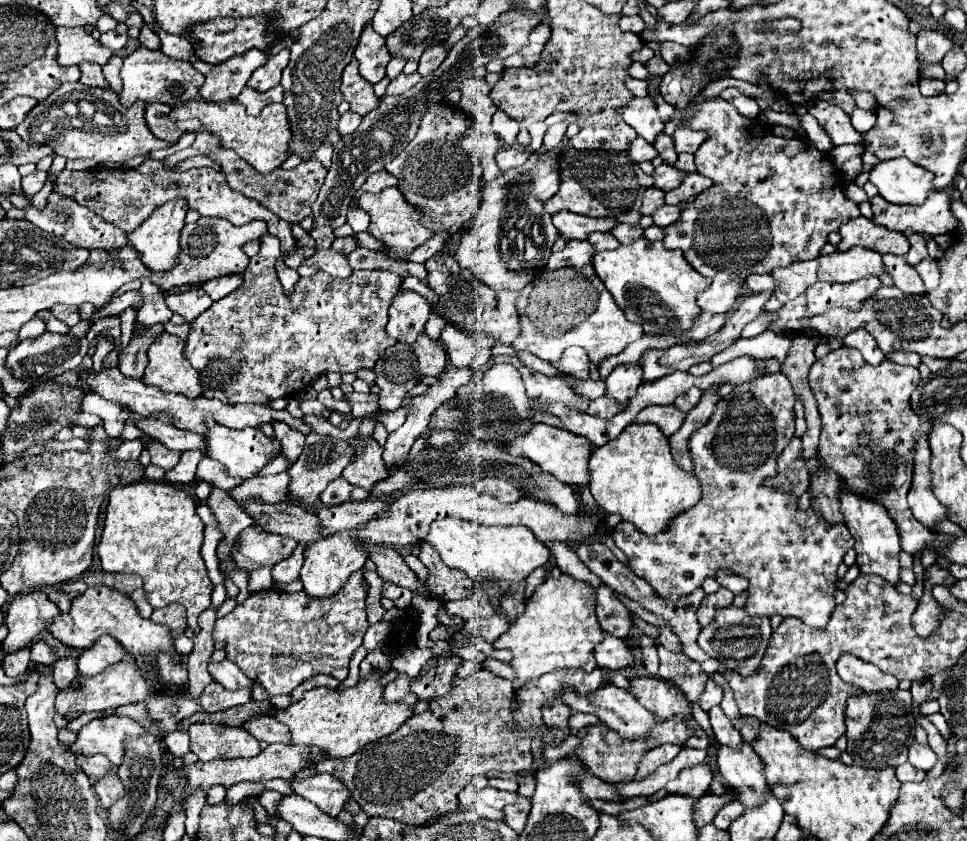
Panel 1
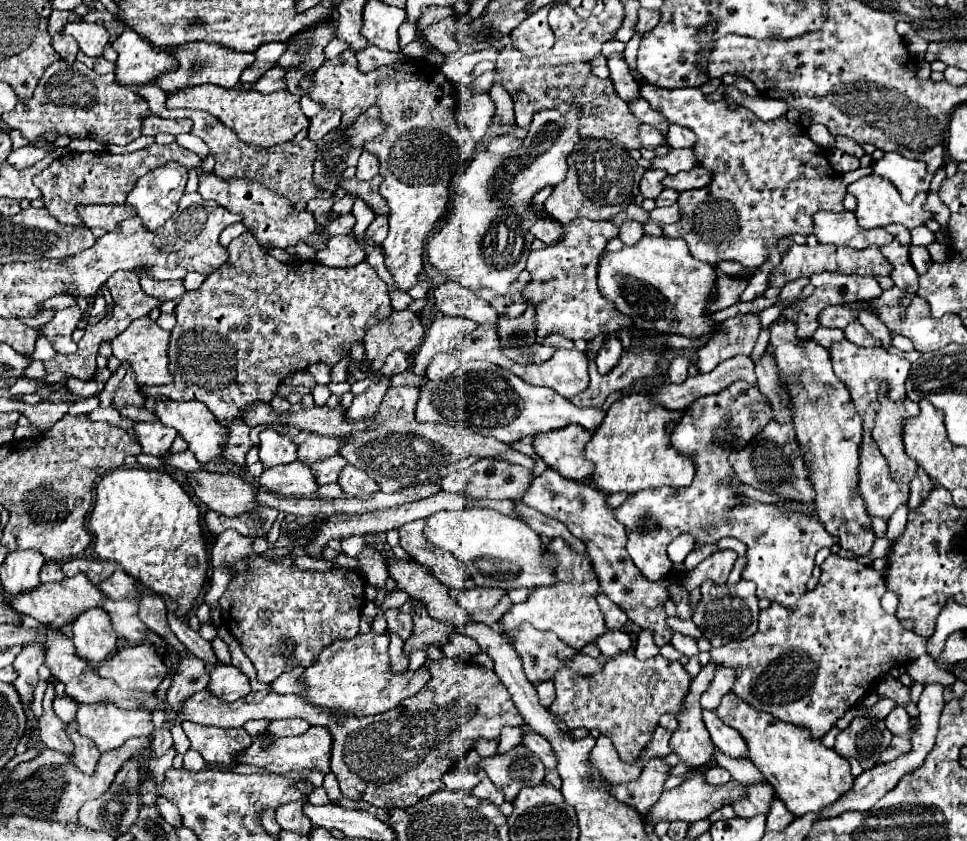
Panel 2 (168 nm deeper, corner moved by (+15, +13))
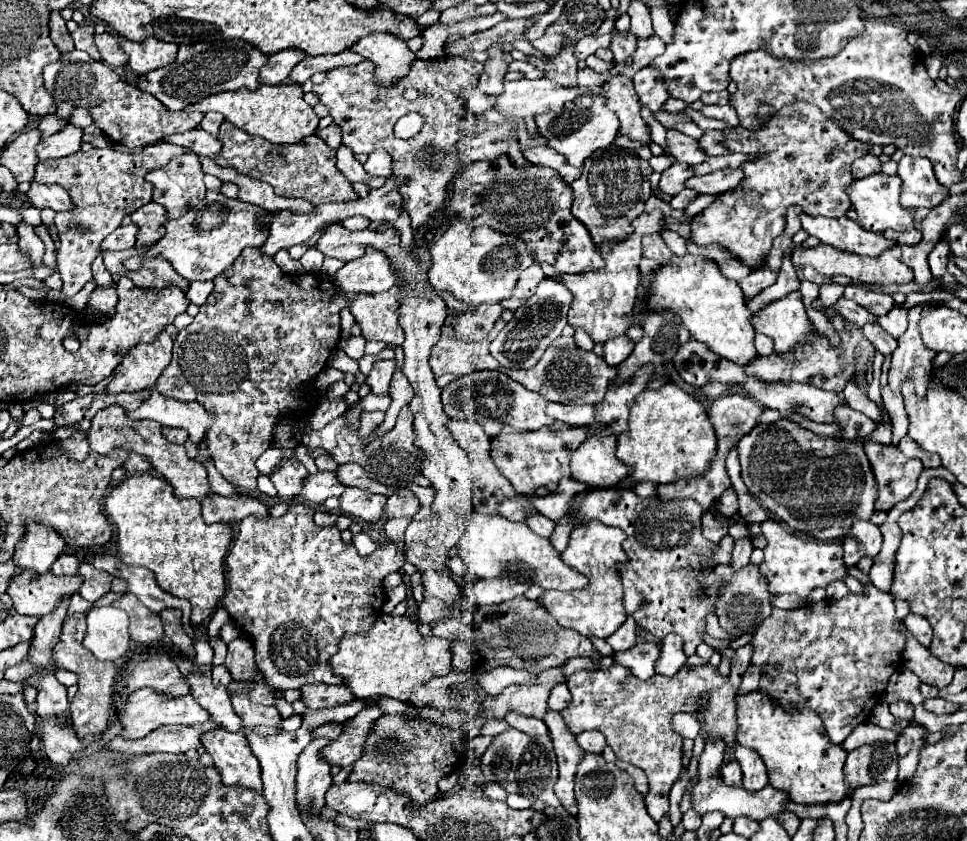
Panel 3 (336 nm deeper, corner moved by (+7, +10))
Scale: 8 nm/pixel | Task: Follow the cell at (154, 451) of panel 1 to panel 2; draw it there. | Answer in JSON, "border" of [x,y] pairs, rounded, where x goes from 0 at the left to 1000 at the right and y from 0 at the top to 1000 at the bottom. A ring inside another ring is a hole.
{"border":[[[161,499],[161,502],[139,502],[139,516],[149,540],[170,542],[176,535],[184,514]]]}

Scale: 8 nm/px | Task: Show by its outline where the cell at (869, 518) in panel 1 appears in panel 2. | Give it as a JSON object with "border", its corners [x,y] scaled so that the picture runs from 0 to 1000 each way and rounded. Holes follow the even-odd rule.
{"border":[[[805,378],[798,385],[796,409],[802,414],[802,430],[807,438],[807,452],[819,440],[829,440],[829,454],[825,459],[813,459],[819,471],[821,483],[821,511],[823,523],[829,533],[831,556],[836,559],[836,571],[844,583],[842,611],[854,625],[854,630],[867,630],[867,647],[873,654],[883,656],[885,661],[898,661],[904,647],[904,630],[900,614],[889,592],[887,583],[887,535],[891,528],[891,497],[881,483],[877,461],[860,440],[856,416],[842,404],[836,404],[827,411],[821,400],[821,388],[811,378]]]}

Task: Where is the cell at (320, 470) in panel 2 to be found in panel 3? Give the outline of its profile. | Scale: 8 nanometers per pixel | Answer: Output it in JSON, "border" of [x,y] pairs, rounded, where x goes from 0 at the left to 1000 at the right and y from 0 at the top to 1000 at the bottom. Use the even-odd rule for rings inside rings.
{"border":[[[360,551],[360,553],[350,555],[347,565],[350,565],[350,570],[352,570],[356,577],[381,581],[381,584],[385,584],[385,586],[395,586],[395,589],[401,589],[401,586],[403,586],[403,581],[401,581],[399,577],[395,577],[393,572],[385,572],[385,567],[381,567],[381,562],[376,560],[376,555],[372,555],[372,553],[368,553],[368,551]]]}

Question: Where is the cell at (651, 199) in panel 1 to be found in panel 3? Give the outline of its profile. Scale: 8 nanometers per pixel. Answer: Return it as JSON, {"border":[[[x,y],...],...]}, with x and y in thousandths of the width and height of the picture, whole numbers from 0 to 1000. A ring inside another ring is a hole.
{"border":[[[695,194],[683,213],[683,225],[693,229],[693,232],[701,232],[707,225],[707,215],[714,213],[718,206],[716,201],[711,201],[711,196],[707,194]]]}

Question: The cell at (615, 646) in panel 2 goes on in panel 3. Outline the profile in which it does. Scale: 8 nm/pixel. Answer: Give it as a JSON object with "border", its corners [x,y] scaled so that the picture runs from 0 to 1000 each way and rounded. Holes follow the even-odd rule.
{"border":[[[664,765],[662,769],[656,769],[651,774],[635,776],[635,784],[641,791],[654,795],[654,800],[658,800],[658,805],[662,805],[662,807],[670,807],[678,800],[676,798],[678,781],[683,781],[683,767],[680,765]]]}

